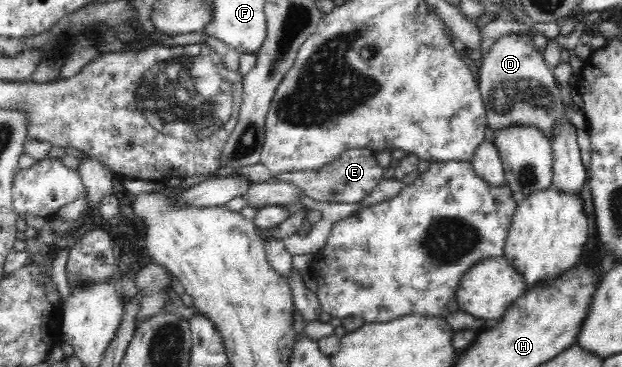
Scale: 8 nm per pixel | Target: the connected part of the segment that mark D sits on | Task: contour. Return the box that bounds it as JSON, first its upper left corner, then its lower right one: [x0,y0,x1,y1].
[477,36,568,145]

